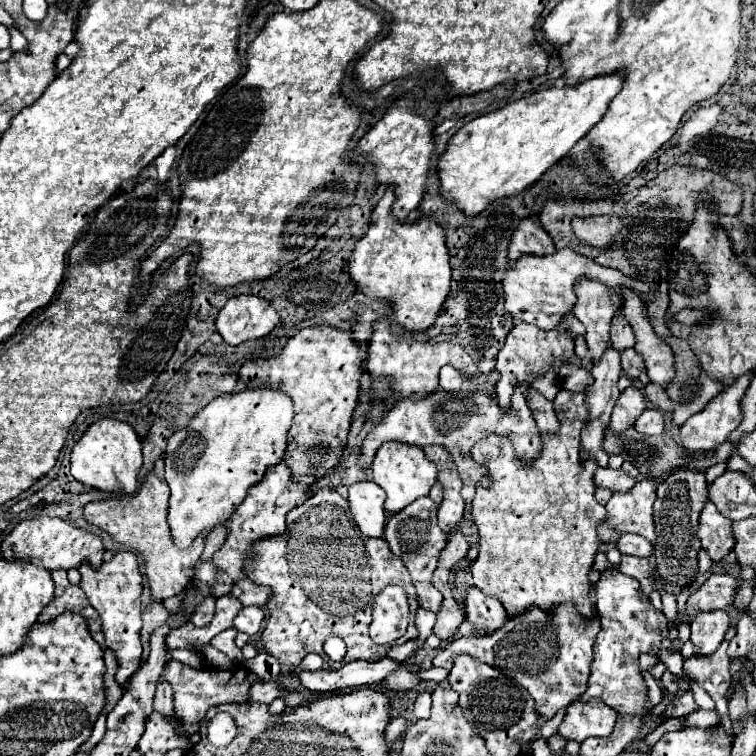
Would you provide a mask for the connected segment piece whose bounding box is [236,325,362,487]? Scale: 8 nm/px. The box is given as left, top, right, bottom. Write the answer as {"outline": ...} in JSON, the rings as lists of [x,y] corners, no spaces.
{"outline":[[[328,325],[302,329],[288,339],[278,357],[244,363],[236,375],[240,381],[244,379],[250,389],[270,387],[292,399],[294,419],[288,431],[284,459],[290,459],[290,471],[294,471],[306,487],[326,477],[340,463],[362,377],[360,347],[350,339],[350,333],[336,331]]]}

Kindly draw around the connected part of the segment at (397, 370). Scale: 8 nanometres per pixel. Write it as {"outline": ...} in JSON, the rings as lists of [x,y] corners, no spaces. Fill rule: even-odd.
{"outline":[[[380,319],[378,323],[374,323],[374,335],[372,341],[368,345],[368,373],[378,379],[378,377],[388,377],[392,381],[390,389],[400,397],[400,399],[410,399],[410,397],[418,397],[424,399],[430,393],[436,393],[438,387],[438,371],[444,365],[452,365],[456,367],[462,375],[466,377],[474,377],[478,375],[478,367],[472,361],[472,357],[456,343],[436,343],[436,341],[406,341],[404,337],[394,337],[390,333],[390,321],[388,319]]]}

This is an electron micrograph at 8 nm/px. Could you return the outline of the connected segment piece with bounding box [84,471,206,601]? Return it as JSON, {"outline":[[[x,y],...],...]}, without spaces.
{"outline":[[[150,471],[134,495],[116,495],[106,501],[94,501],[84,505],[84,517],[88,523],[104,529],[106,533],[110,533],[110,537],[116,543],[142,555],[148,587],[154,601],[164,601],[172,595],[186,591],[186,587],[190,585],[190,571],[194,569],[194,563],[198,563],[204,549],[204,539],[206,539],[202,535],[196,537],[192,547],[188,549],[178,549],[172,543],[170,527],[166,521],[168,497],[170,497],[168,483],[160,481],[154,475],[154,471]]]}

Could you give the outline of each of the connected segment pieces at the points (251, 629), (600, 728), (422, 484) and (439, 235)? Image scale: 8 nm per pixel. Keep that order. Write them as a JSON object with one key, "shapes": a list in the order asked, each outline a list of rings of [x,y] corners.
{"shapes":[[[[244,607],[238,617],[234,619],[234,627],[236,631],[242,631],[250,637],[254,637],[260,629],[262,629],[262,623],[264,623],[264,611],[260,607]]],[[[574,701],[568,707],[564,721],[560,723],[558,735],[566,741],[586,741],[588,737],[606,737],[616,725],[618,713],[606,707],[602,701]]],[[[390,441],[376,451],[372,461],[372,477],[374,483],[378,483],[388,495],[384,509],[390,513],[398,513],[418,497],[430,493],[430,487],[436,483],[436,465],[424,457],[422,449],[410,447],[406,443]]],[[[394,187],[386,189],[382,199],[378,201],[376,209],[372,211],[372,221],[368,235],[364,235],[352,255],[350,255],[350,277],[354,285],[368,297],[386,301],[394,311],[394,321],[404,327],[406,331],[426,331],[434,321],[436,315],[450,291],[450,255],[446,249],[444,231],[438,223],[428,217],[422,217],[416,223],[400,223],[392,217],[390,207],[394,203]]]]}

